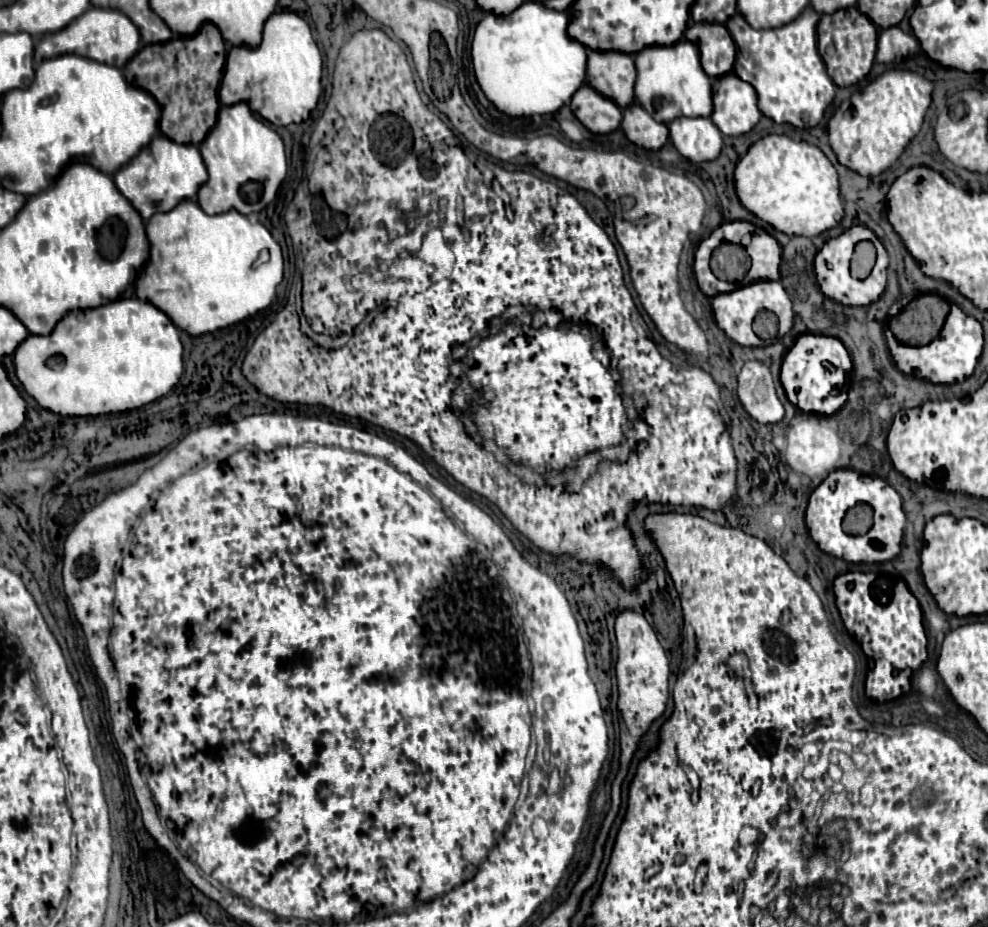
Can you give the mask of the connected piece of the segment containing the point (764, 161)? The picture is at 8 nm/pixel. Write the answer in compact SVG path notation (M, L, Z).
M766 135L748 149L736 165L736 195L750 213L786 235L816 237L836 227L844 217L844 203L840 199L838 173L834 165L818 147L806 141L794 141L788 135Z

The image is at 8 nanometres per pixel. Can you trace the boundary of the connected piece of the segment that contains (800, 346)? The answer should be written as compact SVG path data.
M804 333L796 339L782 363L782 387L798 409L814 415L832 415L846 403L846 375L852 369L846 347L836 337Z

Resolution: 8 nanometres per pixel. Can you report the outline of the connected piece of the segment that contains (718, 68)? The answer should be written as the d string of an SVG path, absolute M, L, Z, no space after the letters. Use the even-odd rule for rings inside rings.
M694 23L686 29L686 39L700 49L702 69L710 77L722 77L732 71L736 47L724 25Z

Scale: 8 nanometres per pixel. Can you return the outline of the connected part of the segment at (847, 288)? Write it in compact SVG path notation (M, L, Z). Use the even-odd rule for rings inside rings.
M856 225L856 227L850 227L845 230L840 237L836 239L830 239L826 241L826 245L818 251L816 259L814 259L814 271L816 271L816 277L818 277L818 285L822 289L822 293L836 301L842 303L842 305L850 305L850 307L868 307L870 303L874 303L882 291L886 289L886 267L888 267L888 255L886 255L886 249L881 240L864 225ZM868 240L873 243L878 251L878 257L873 267L872 273L864 279L864 281L858 281L858 279L852 279L850 275L850 255L854 250L854 245L858 241Z

